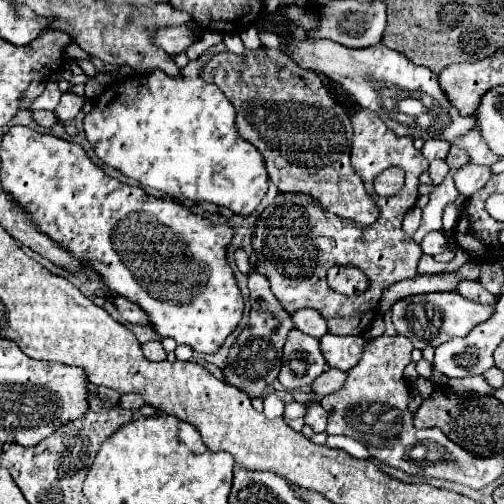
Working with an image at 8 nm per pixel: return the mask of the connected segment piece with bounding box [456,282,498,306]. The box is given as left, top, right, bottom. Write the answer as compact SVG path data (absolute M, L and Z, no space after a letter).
M466 282L456 292L462 294L464 298L470 298L474 302L482 302L482 304L488 304L488 306L492 306L492 304L498 302L498 298L494 294L490 294L480 282Z

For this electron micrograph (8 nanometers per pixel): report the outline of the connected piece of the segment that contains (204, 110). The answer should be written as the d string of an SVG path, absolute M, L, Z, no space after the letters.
M223 42L216 44L198 60L188 62L182 68L180 78L172 78L156 70L146 76L134 76L122 82L114 82L112 88L106 88L94 100L94 106L84 120L86 140L94 148L94 154L102 162L120 170L124 176L134 178L148 188L160 190L174 200L178 196L184 196L192 202L212 202L230 208L232 212L242 216L252 214L268 190L264 156L260 150L256 150L256 146L252 148L252 144L240 136L236 126L236 108L230 104L224 92L200 78L200 72L208 64L212 54L226 50Z

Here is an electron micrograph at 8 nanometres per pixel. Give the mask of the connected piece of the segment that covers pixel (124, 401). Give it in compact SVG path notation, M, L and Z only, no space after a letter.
M122 394L120 406L124 410L138 410L140 406L144 406L144 400L142 400L142 396L136 396L136 394Z

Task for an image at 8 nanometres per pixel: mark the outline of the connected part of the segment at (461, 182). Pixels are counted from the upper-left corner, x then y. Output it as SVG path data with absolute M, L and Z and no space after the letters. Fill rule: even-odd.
M466 164L464 168L460 168L454 174L458 192L464 194L464 196L468 196L468 198L472 194L480 192L490 178L492 178L492 170L488 166L474 166L474 164Z

